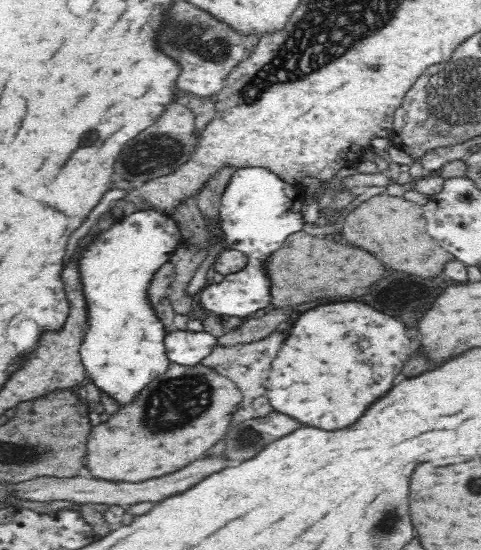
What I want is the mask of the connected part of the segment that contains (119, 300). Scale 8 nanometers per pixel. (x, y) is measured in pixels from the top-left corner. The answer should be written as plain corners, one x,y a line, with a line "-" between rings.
154,210
138,212
100,234
96,246
92,246
92,250
88,250
88,254
84,256
84,266
80,266
84,274
84,293
88,301
89,328
80,346
79,355
94,386
102,394
108,394
112,400
116,400
118,406
132,404
136,396
140,396
140,392
150,385
154,378
168,371
169,358
165,349
167,333
148,302
146,280
152,276
156,266
170,262
171,254
181,240
182,236
174,219
167,216
164,218

